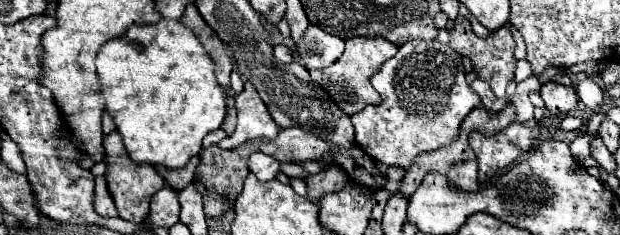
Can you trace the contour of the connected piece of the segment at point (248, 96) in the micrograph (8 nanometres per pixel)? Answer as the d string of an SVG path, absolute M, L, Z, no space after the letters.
M244 81L244 91L236 95L234 101L238 111L238 123L236 123L236 131L218 143L222 149L236 149L242 143L256 137L274 139L274 135L278 135L280 129L270 119L270 113L252 83Z

